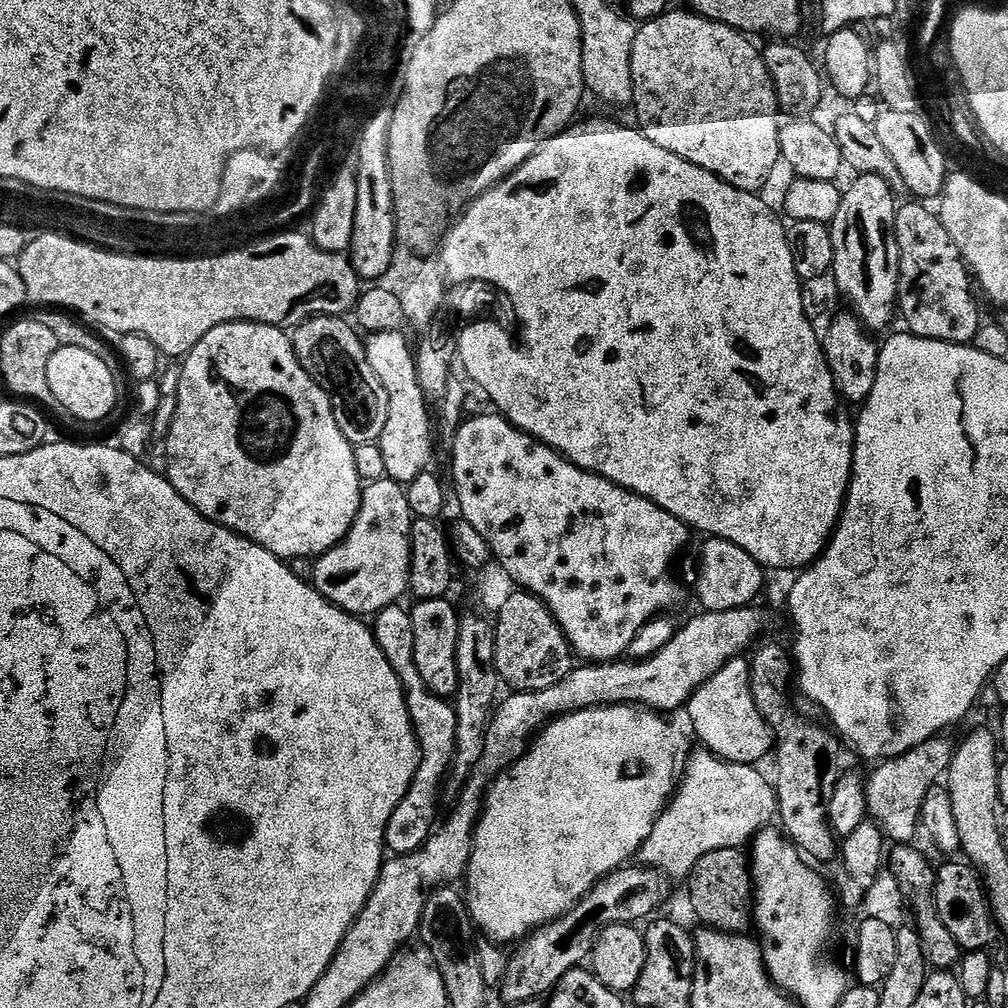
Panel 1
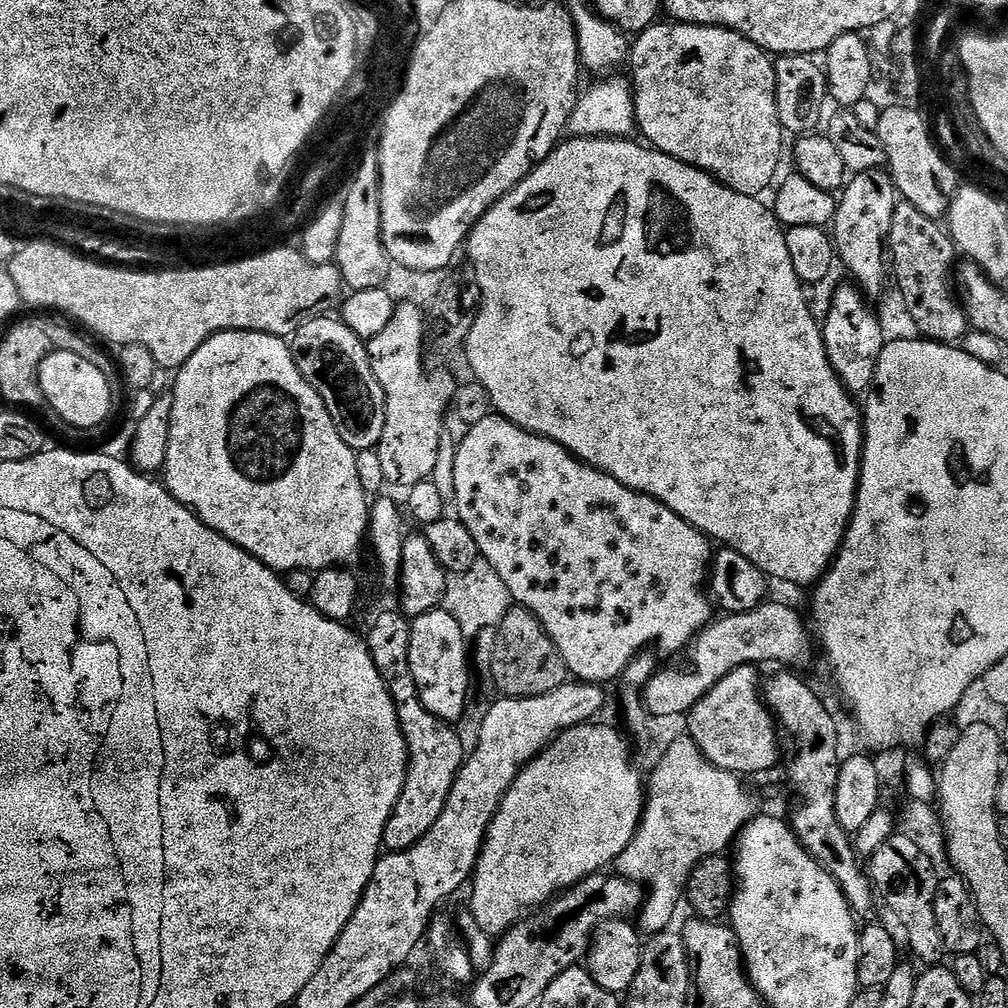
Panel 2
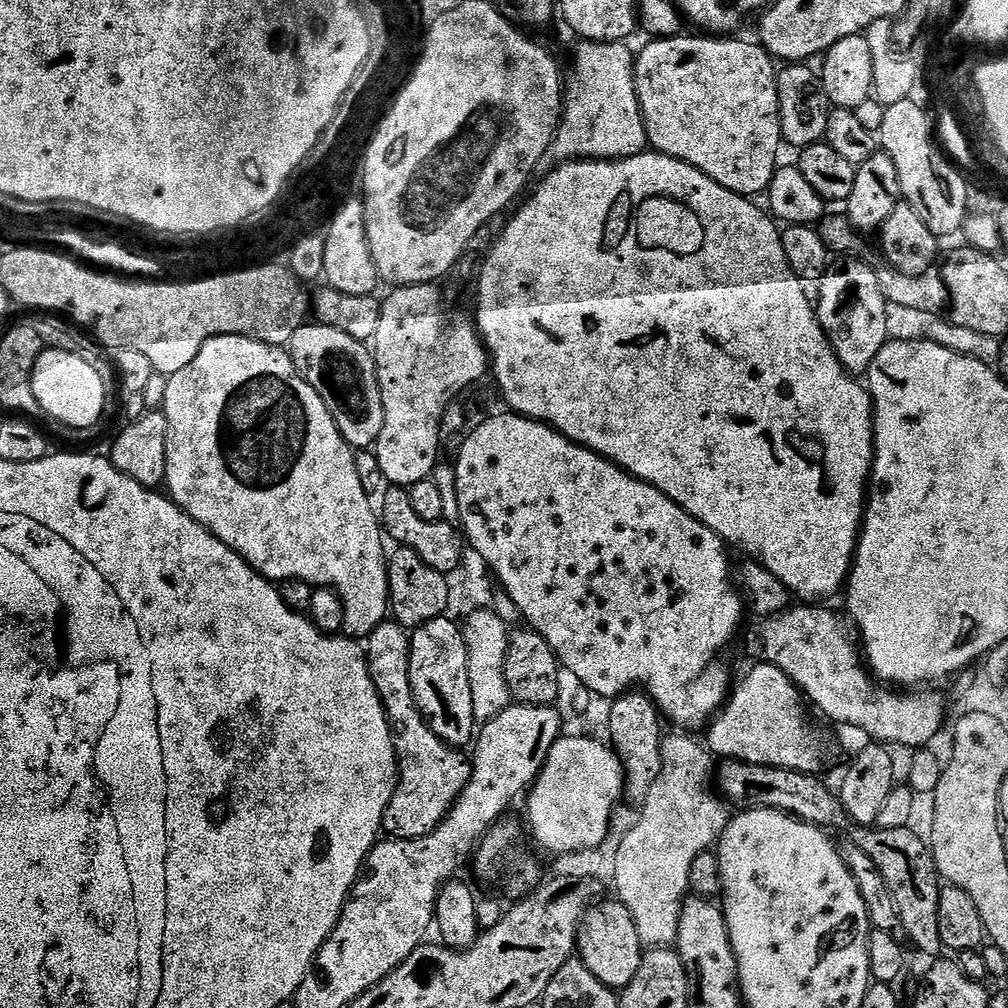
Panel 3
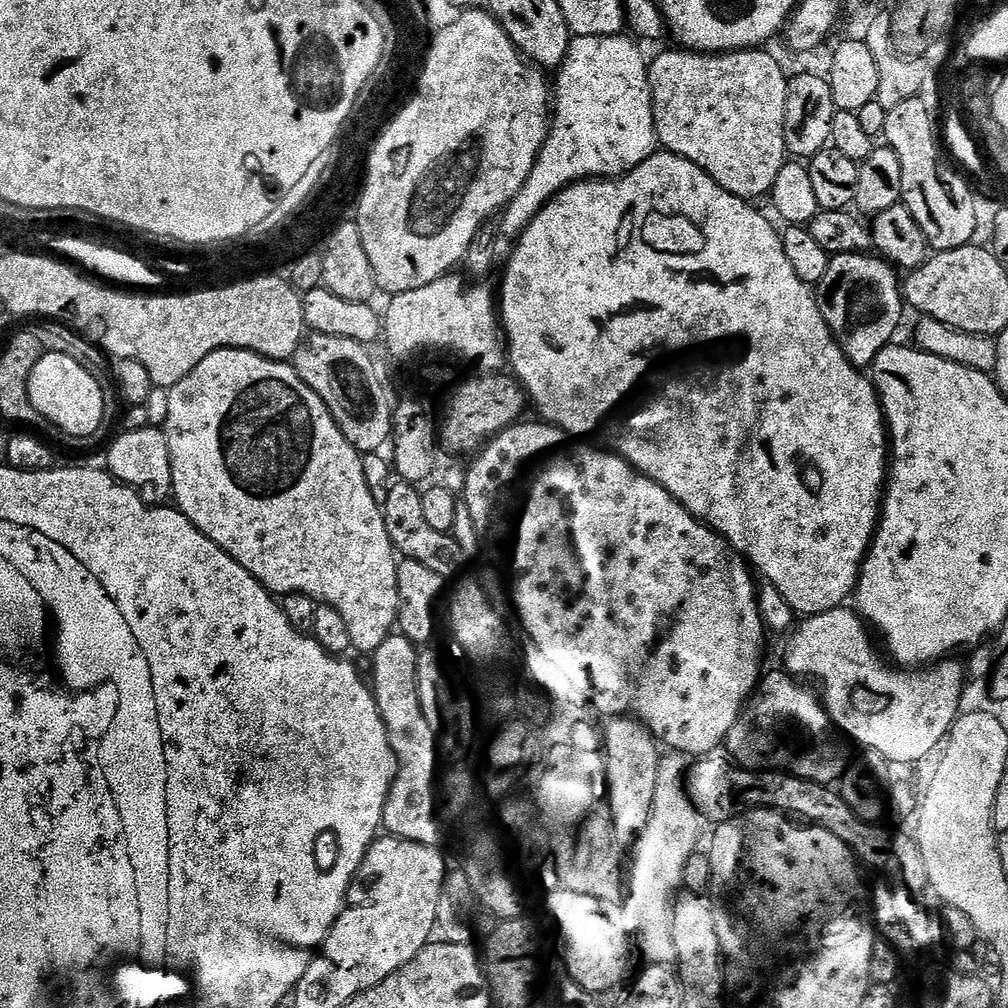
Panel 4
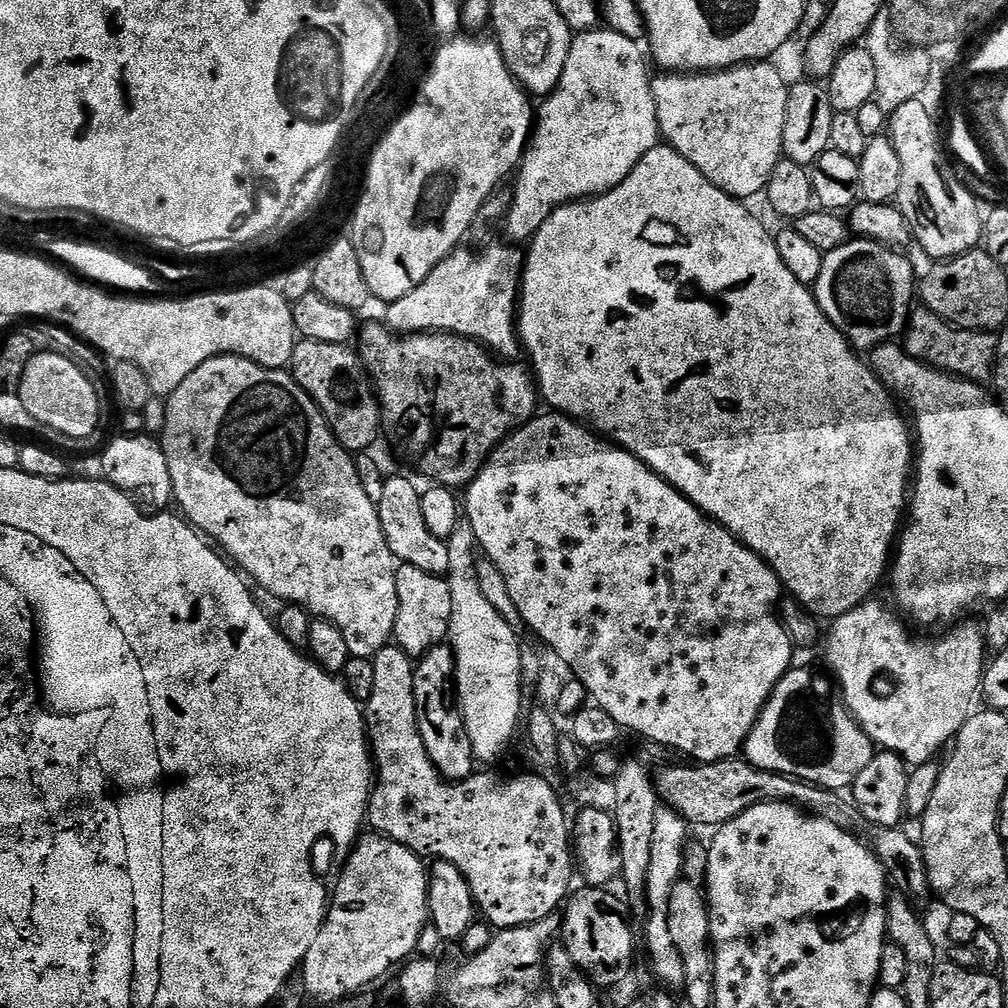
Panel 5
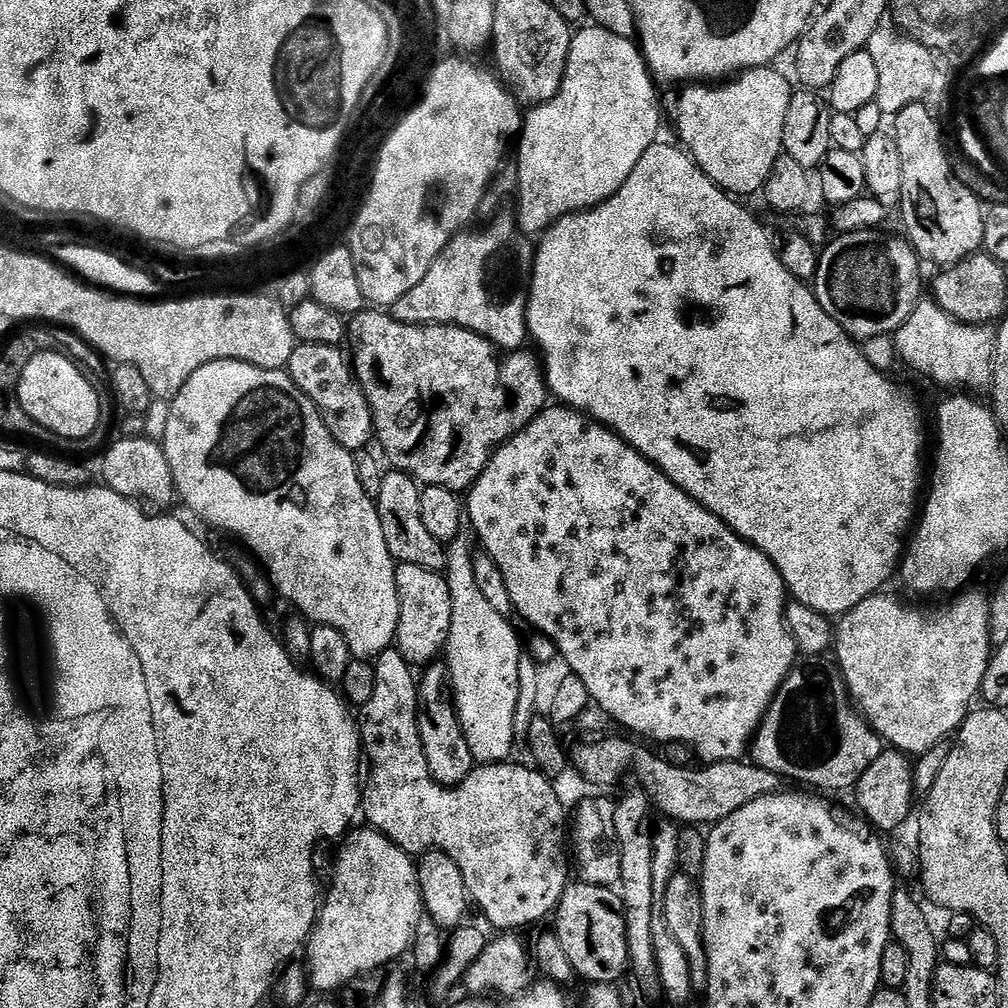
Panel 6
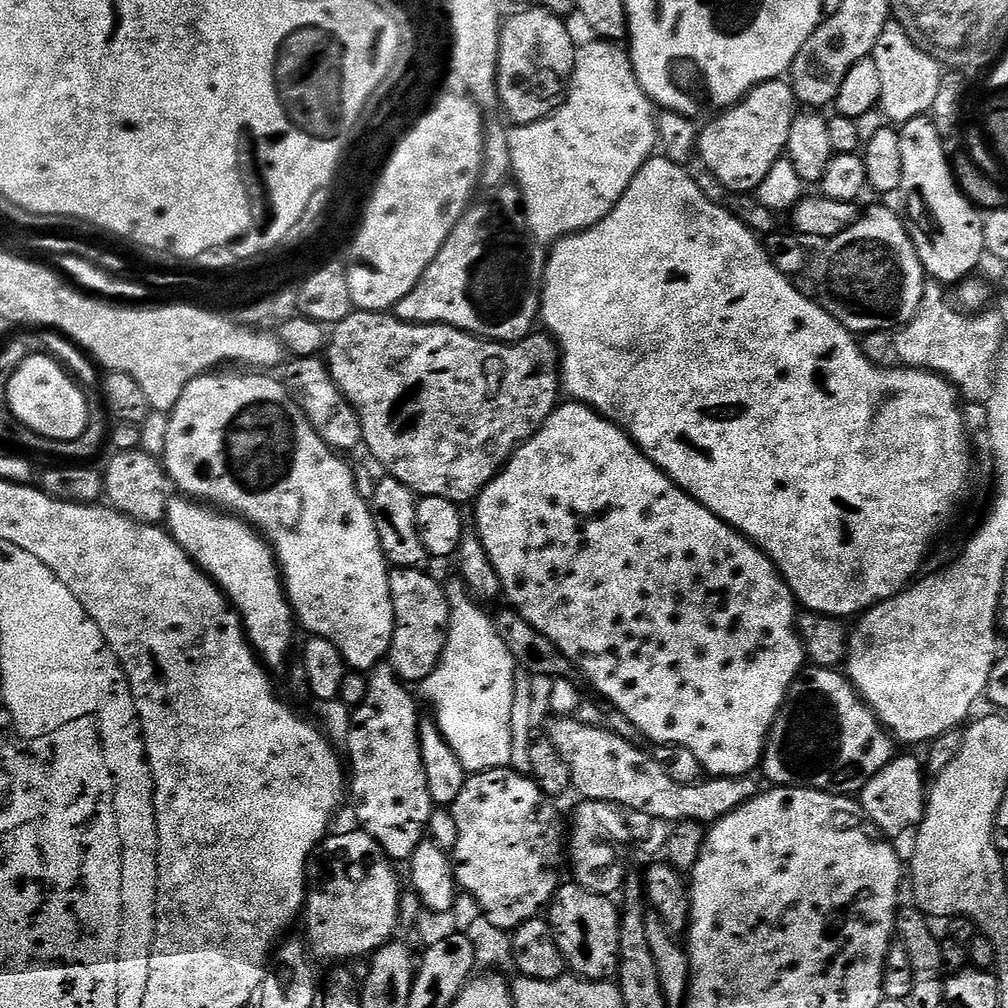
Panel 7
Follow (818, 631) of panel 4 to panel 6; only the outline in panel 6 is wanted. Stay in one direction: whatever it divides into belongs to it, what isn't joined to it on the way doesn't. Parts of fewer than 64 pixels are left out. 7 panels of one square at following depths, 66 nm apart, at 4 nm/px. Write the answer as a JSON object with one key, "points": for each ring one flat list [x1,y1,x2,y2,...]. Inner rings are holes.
{"points":[[961,591,953,598,949,604,944,604,941,608,911,608,908,604,903,604,900,600,895,600,892,596,877,594,858,602,850,611,843,613,839,617,838,623,834,628,834,653,836,660,840,663,838,667,839,675,842,677,851,699,858,705,859,711,865,720,872,725,881,741,888,740,893,749,899,750,905,754,921,754,928,752,940,740,947,740,959,729,964,719,968,717,970,709,973,707,972,699,981,695,984,687,984,675,988,669,988,661,994,655,994,647,991,642,991,610,989,608,989,597,983,596,980,592]]}

